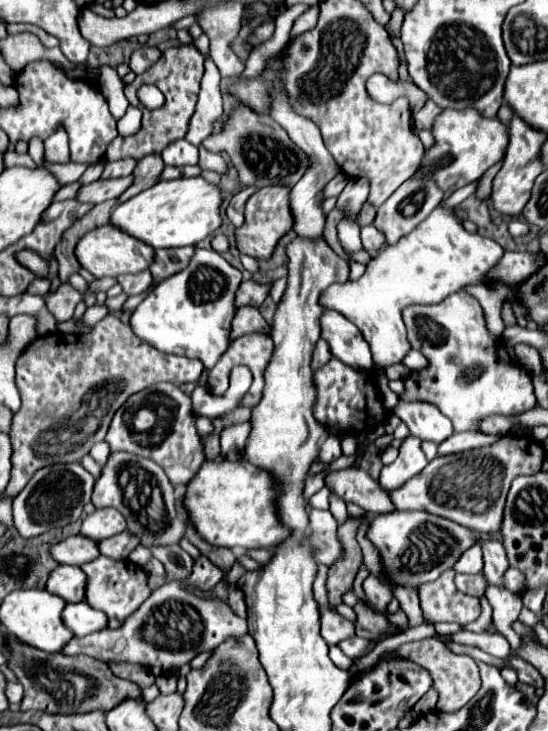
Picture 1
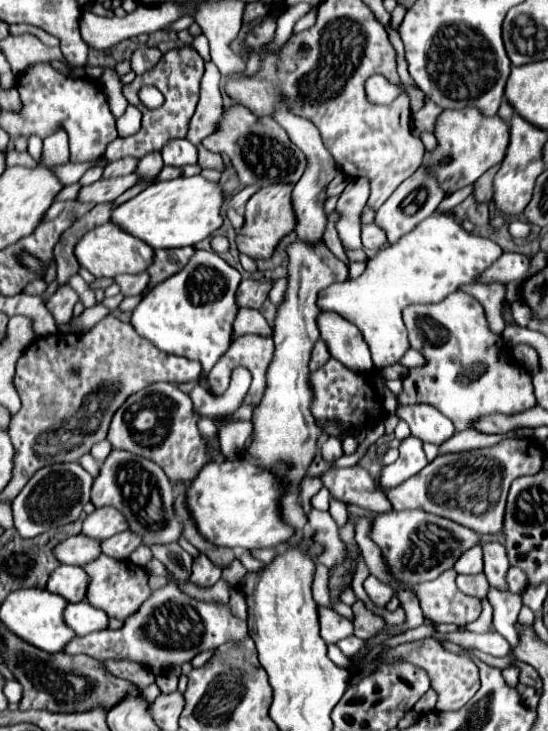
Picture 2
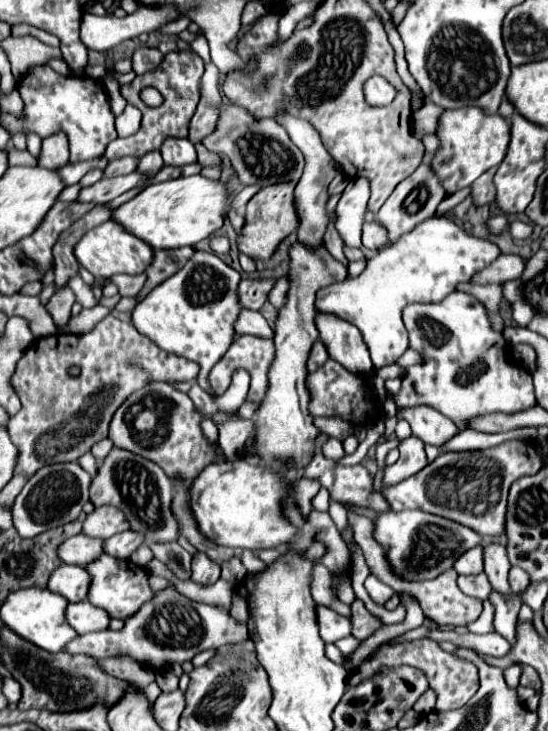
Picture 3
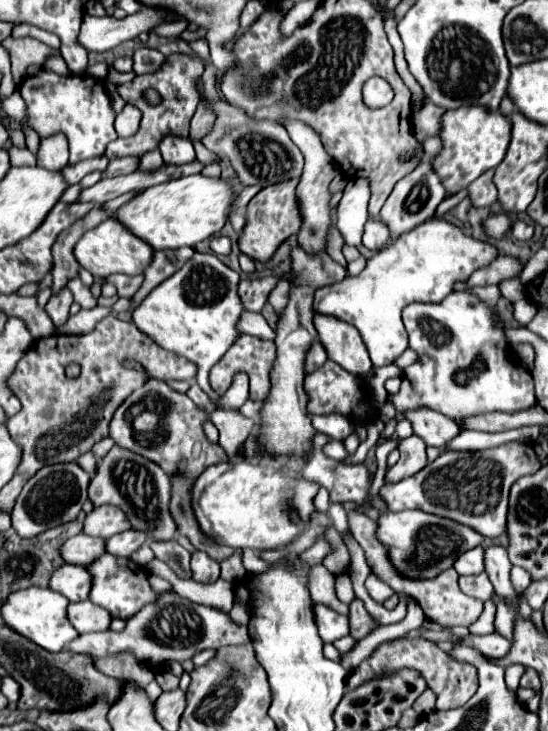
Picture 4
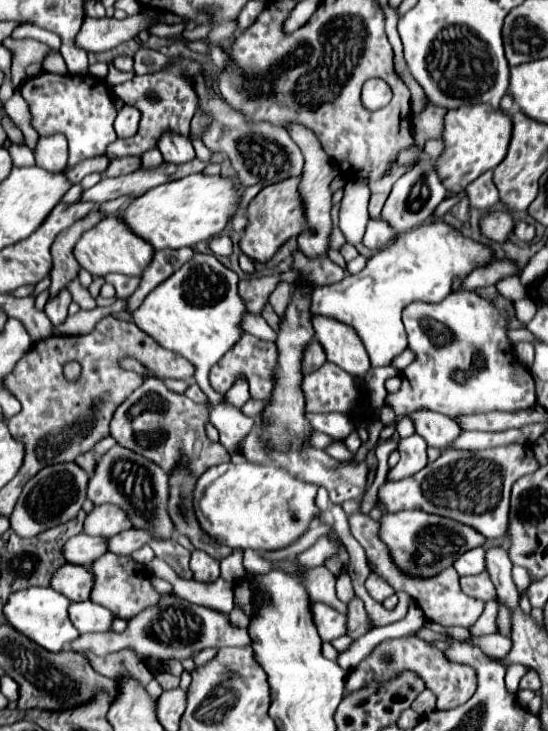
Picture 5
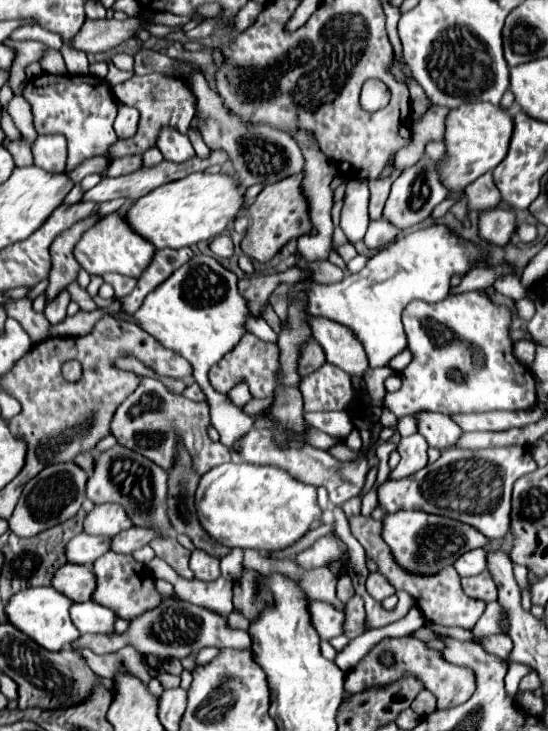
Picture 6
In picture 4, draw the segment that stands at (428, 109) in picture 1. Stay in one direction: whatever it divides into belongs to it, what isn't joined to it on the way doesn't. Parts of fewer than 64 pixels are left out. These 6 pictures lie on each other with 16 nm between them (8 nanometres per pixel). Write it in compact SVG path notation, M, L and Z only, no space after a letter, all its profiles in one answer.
M424 106L418 114L414 114L412 118L412 130L414 130L414 138L424 144L424 140L428 136L440 136L440 126L442 126L442 116L444 116L444 108L440 106Z

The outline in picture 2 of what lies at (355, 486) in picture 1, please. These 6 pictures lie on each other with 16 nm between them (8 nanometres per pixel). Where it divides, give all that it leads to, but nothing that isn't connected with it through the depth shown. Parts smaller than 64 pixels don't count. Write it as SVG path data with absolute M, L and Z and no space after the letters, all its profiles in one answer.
M318 452L310 462L306 476L320 478L324 488L330 490L330 496L340 502L350 502L376 514L392 510L384 492L374 486L374 478L360 464L350 468L334 468L334 462L324 460Z

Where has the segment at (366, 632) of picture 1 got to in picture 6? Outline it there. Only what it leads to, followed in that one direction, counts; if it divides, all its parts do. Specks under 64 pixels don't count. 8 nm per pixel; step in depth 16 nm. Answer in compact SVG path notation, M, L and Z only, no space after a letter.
M354 594L350 598L350 602L346 604L344 614L346 614L344 636L352 640L352 638L364 634L364 616L366 616L366 612L364 612L364 600L362 600L362 596Z

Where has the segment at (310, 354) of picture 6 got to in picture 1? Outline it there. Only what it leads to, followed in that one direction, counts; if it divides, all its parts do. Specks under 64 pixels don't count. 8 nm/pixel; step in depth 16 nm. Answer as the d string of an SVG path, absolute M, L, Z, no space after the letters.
M318 340L318 342L316 342L316 348L314 348L314 352L312 352L312 370L322 368L330 358L332 358L332 354L330 354L328 344L326 344L324 340Z

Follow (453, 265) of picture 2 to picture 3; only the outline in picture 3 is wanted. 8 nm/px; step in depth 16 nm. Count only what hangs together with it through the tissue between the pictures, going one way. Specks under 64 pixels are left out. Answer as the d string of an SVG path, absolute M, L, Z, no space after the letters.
M434 214L412 232L400 236L400 240L384 246L376 256L372 256L360 276L348 276L346 280L316 292L316 310L354 324L370 350L374 366L388 366L408 348L408 334L400 310L412 302L444 300L456 290L456 284L466 284L474 272L490 266L498 256L500 250L490 240L468 236L452 220Z

